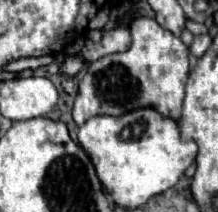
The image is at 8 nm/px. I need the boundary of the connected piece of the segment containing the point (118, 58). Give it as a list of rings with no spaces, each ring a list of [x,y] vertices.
[[[134,18],[130,24],[132,46],[126,52],[92,62],[78,86],[74,122],[82,126],[94,116],[122,116],[138,108],[154,108],[164,118],[180,120],[184,86],[188,80],[188,46],[152,18]]]

